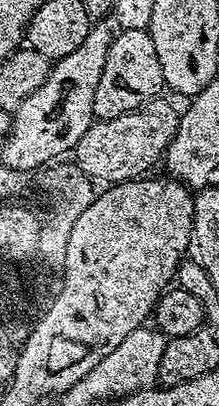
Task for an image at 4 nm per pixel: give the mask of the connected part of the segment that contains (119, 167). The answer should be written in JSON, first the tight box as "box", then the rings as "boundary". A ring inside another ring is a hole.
{"box":[75,96,179,184],"boundary":[[[158,96],[138,110],[132,110],[130,114],[98,121],[95,130],[101,133],[101,139],[96,142],[93,136],[89,136],[79,140],[75,147],[76,166],[84,170],[94,183],[116,184],[142,177],[148,171],[145,170],[148,166],[153,166],[156,162],[158,165],[175,136],[179,117],[179,110],[163,99],[164,97]]]}

